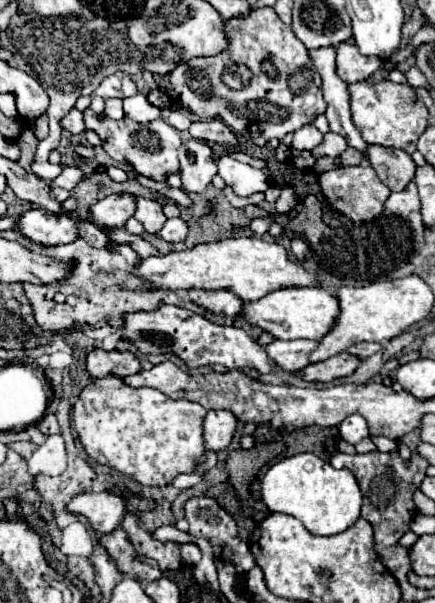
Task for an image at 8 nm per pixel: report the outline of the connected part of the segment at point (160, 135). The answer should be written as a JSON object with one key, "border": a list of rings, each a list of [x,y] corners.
{"border":[[[86,107],[82,115],[84,115],[86,129],[94,129],[100,135],[102,147],[112,159],[116,159],[120,163],[128,161],[136,167],[138,173],[142,173],[150,179],[156,179],[156,181],[166,181],[168,175],[178,173],[178,145],[182,143],[180,131],[174,129],[172,125],[168,125],[164,119],[156,119],[150,123],[136,123],[136,121],[124,117],[120,121],[114,121],[114,119],[108,119],[106,115],[96,117],[90,107]]]}

